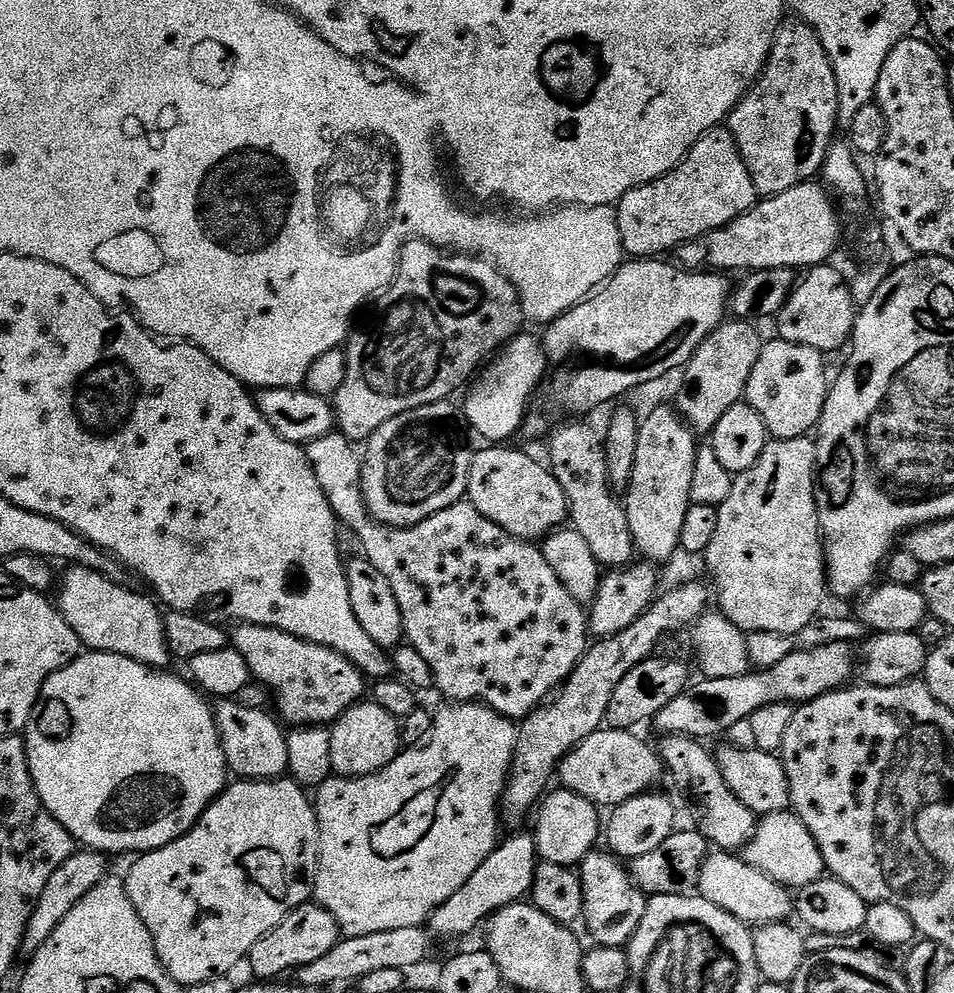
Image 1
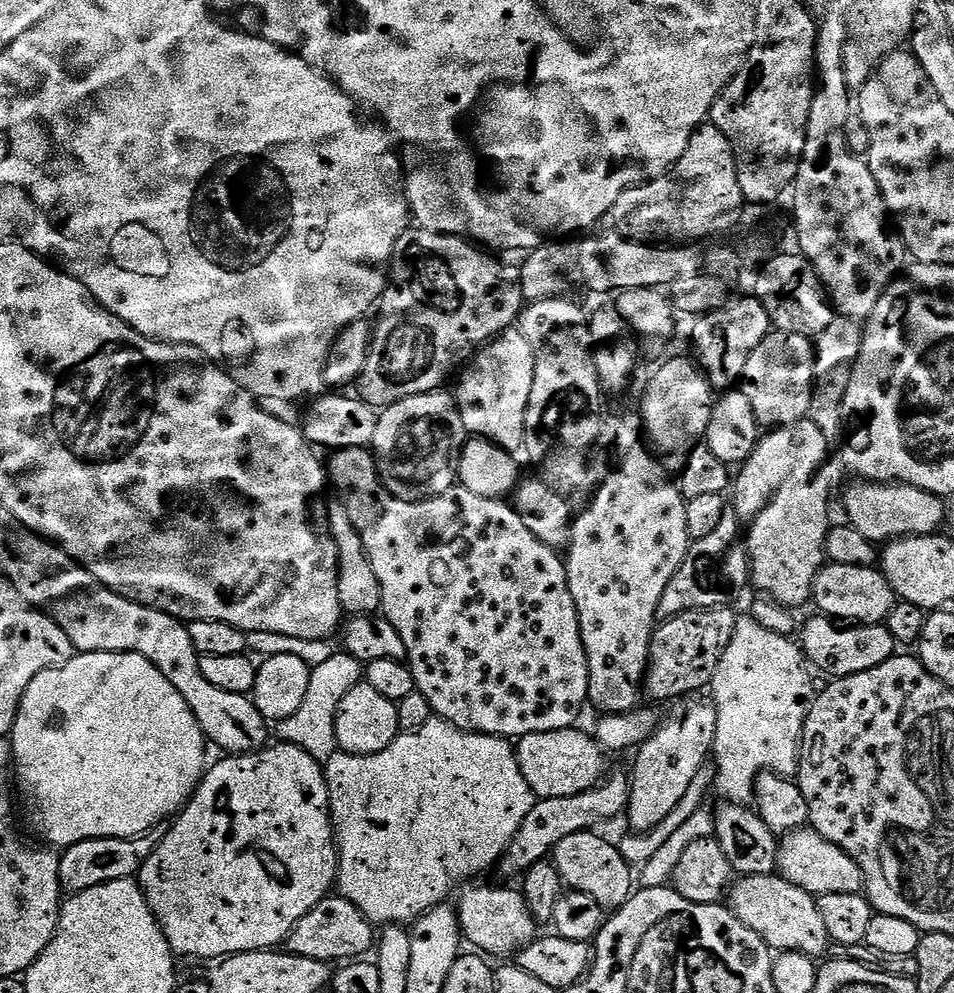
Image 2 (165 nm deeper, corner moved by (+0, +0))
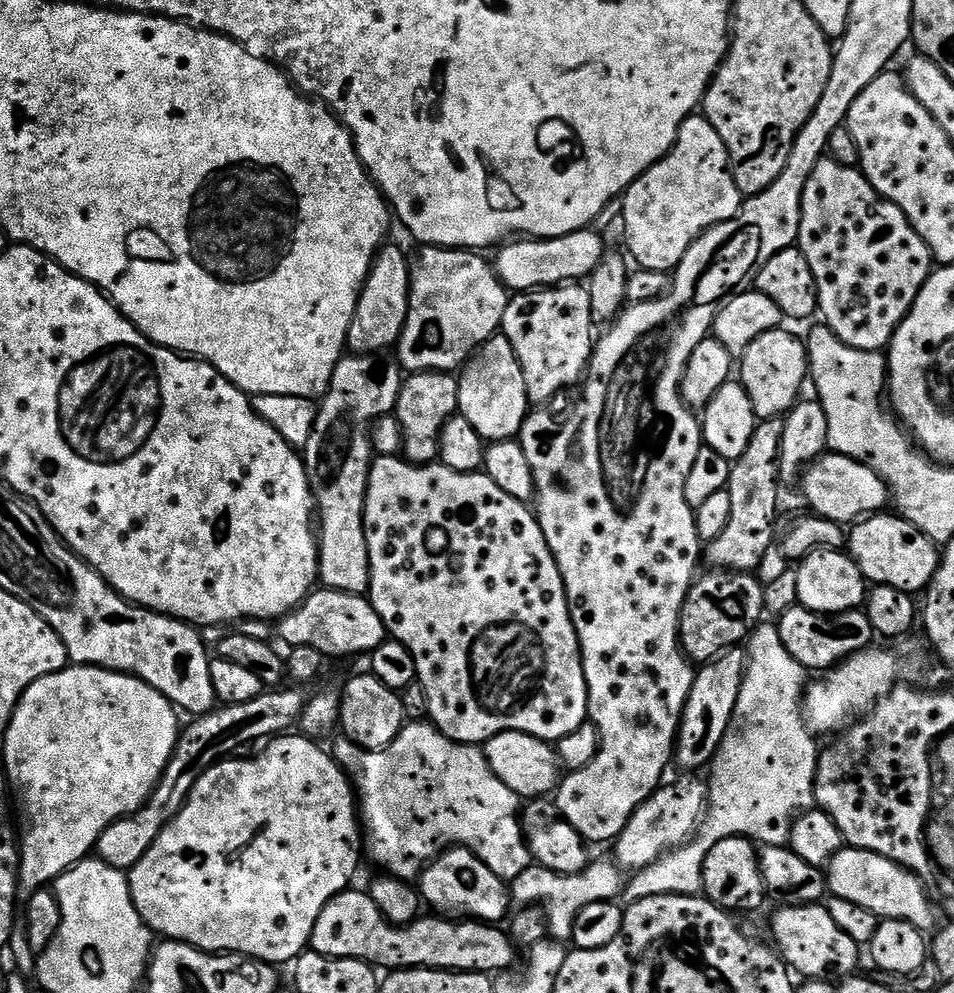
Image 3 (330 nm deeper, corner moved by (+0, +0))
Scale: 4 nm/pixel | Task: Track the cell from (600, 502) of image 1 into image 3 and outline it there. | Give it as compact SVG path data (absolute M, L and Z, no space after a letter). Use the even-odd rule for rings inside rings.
M569 282L555 288L537 288L535 292L522 292L509 299L502 334L514 346L514 354L522 366L529 405L547 405L563 393L560 392L563 388L575 389L581 383L582 377L588 371L588 363L592 361L592 328L594 329L594 321L590 310L590 294L587 287L579 283Z

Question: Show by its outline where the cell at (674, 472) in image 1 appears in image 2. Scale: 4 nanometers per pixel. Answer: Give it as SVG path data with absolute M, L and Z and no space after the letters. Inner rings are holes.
M691 355L670 357L649 378L638 415L647 443L663 457L669 469L683 468L685 458L707 437L713 403L714 389Z

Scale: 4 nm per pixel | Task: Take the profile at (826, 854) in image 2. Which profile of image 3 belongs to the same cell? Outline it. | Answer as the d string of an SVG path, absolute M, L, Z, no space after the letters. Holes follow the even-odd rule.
M847 846L841 848L828 863L826 888L831 895L846 898L846 902L855 902L885 920L910 922L910 926L920 929L925 934L931 933L937 927L937 909L924 883L909 868L903 868L877 852Z

